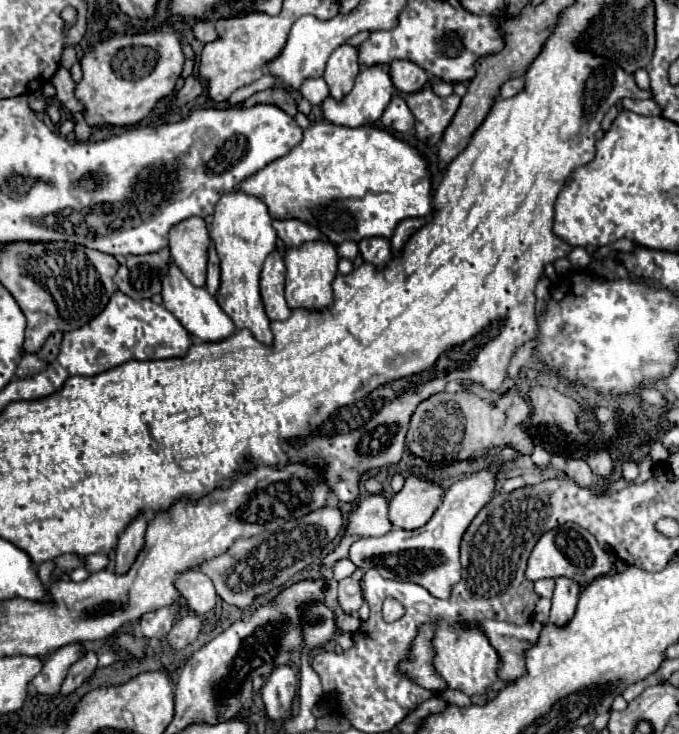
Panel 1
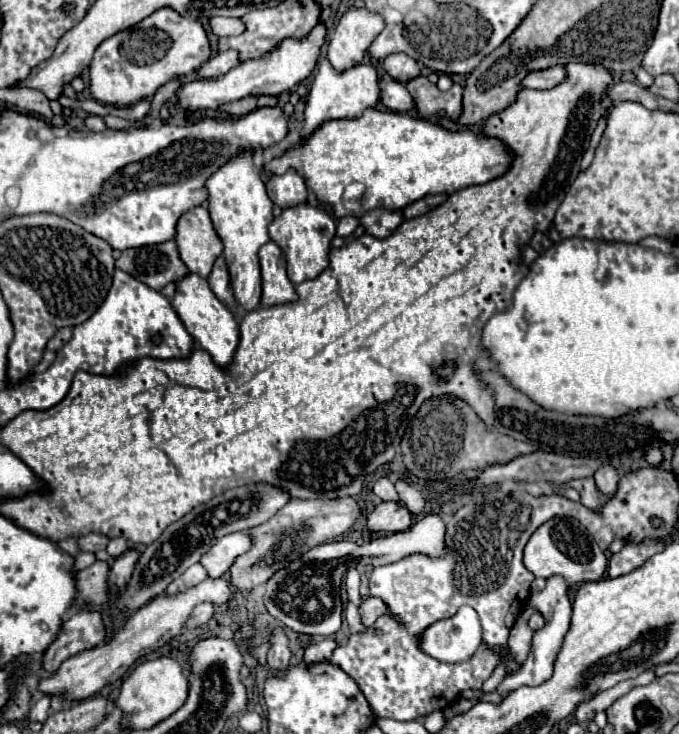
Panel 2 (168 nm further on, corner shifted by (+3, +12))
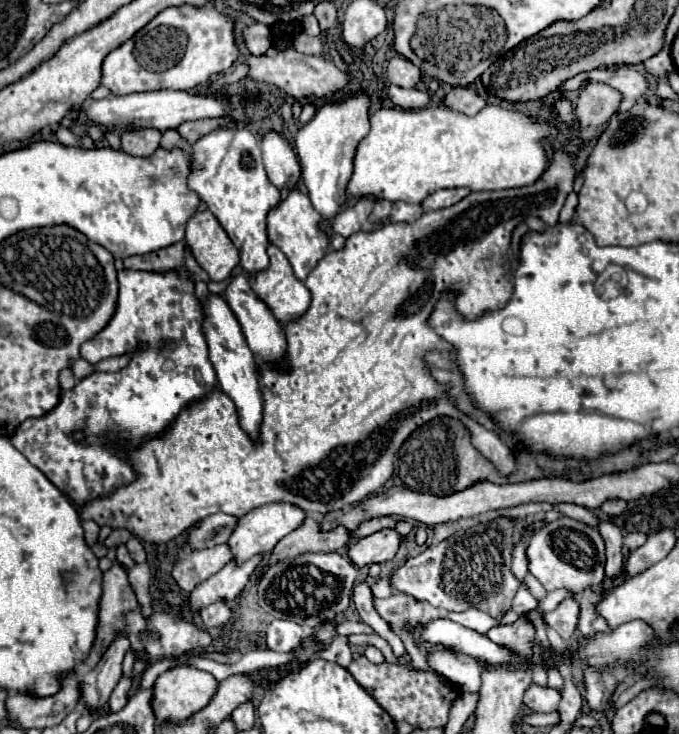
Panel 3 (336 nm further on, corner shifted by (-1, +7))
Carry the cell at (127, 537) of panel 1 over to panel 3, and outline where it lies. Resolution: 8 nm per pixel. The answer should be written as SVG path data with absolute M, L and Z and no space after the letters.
M121 631L113 639L111 647L105 651L101 661L95 665L95 669L91 669L87 675L81 675L83 703L89 709L101 709L109 699L113 687L121 677L121 663L127 649L129 649L129 637L127 633Z

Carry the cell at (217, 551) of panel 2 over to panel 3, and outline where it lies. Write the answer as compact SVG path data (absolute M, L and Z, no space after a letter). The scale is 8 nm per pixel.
M271 503L271 505L263 505L259 509L253 509L251 513L243 515L237 529L233 531L233 535L229 537L227 545L231 549L233 561L237 565L241 565L243 561L255 557L255 555L265 555L271 553L271 549L275 547L275 543L285 537L287 533L291 533L291 529L297 529L303 523L305 513L295 507L295 505L287 505L287 503Z

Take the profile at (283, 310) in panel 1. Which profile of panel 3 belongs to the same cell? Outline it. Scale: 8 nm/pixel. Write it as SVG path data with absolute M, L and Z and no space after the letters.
M269 245L267 255L271 259L271 265L255 277L253 291L279 321L293 321L301 317L309 307L309 289L293 275L291 263L279 247Z

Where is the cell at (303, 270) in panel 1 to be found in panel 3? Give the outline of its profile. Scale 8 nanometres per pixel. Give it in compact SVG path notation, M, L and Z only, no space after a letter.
M293 189L267 217L269 241L285 253L299 281L303 281L311 273L311 269L315 269L315 265L323 259L323 255L329 249L329 237L323 233L323 229L319 229L321 221L323 215L311 205L311 199L299 189Z

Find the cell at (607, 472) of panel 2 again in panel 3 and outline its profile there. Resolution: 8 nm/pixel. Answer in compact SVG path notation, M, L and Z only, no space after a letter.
M607 499L601 507L599 507L599 513L603 517L611 517L611 515L619 515L627 509L627 503L623 499Z

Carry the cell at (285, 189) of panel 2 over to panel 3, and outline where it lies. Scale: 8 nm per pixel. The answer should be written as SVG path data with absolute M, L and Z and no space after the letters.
M269 131L261 143L263 163L269 181L277 187L295 187L301 179L301 165L291 145L275 131Z

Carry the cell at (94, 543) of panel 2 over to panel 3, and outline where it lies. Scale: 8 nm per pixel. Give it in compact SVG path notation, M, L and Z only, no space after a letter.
M113 529L111 535L103 541L103 545L109 549L109 547L117 547L121 543L125 543L127 539L131 537L131 533L127 533L127 529Z

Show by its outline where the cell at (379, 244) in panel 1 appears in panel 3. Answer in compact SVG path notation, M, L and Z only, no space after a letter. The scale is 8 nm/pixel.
M403 201L393 203L393 209L391 209L391 221L393 223L413 223L421 215L423 215L421 205L411 205L411 203L403 203Z

